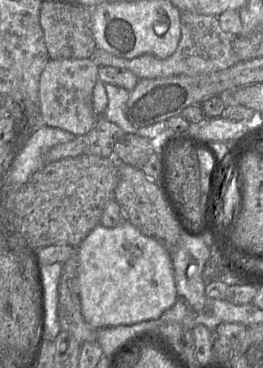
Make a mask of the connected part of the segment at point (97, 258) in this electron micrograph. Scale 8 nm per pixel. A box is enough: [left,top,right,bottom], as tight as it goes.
[74,221,177,329]

